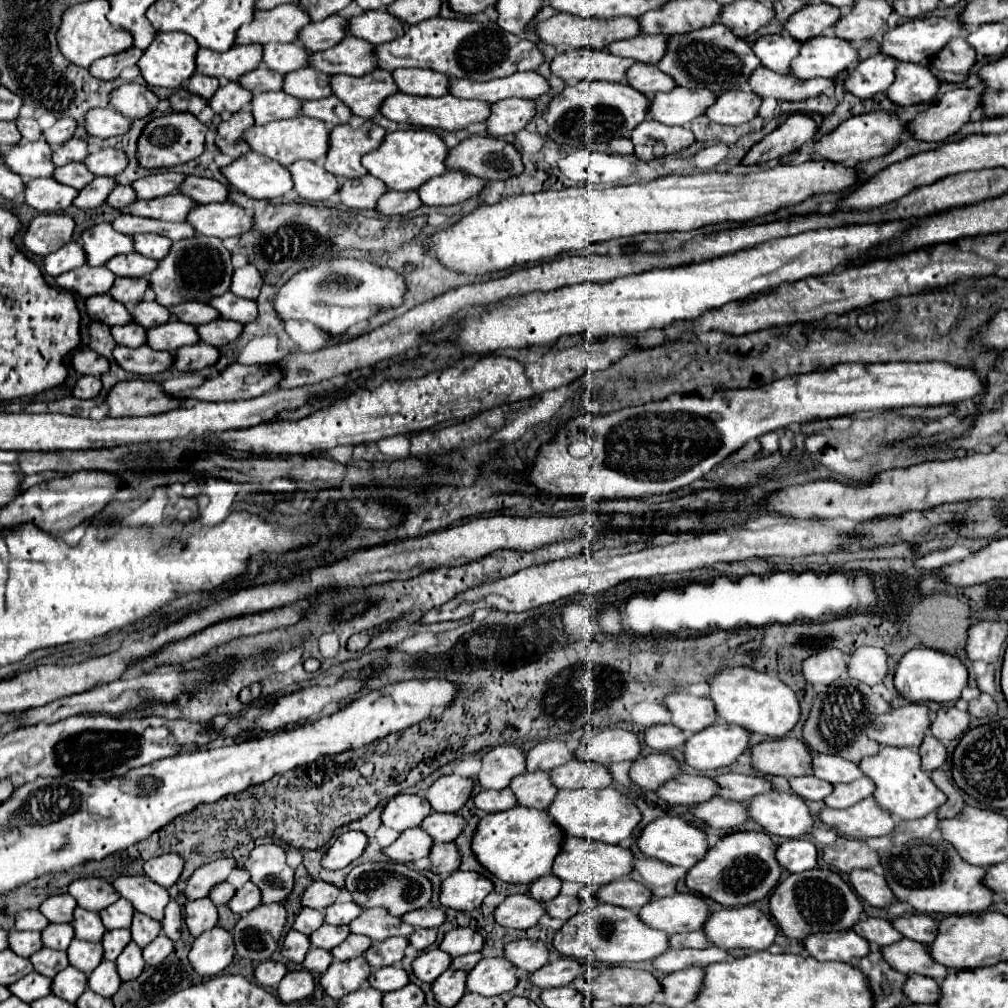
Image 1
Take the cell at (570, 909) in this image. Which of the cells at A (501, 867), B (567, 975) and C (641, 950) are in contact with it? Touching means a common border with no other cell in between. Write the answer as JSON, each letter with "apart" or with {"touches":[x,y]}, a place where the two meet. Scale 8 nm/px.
{"A":"apart","B":"apart","C":{"touches":[576,913]}}

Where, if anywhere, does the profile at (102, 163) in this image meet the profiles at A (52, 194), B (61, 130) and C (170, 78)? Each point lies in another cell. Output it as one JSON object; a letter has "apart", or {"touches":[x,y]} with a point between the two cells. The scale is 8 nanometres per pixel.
{"A":"apart","B":"apart","C":"apart"}

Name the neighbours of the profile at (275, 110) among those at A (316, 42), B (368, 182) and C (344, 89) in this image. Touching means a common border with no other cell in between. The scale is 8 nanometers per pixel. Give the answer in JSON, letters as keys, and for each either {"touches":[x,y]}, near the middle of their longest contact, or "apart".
{"A":"apart","B":"apart","C":"apart"}

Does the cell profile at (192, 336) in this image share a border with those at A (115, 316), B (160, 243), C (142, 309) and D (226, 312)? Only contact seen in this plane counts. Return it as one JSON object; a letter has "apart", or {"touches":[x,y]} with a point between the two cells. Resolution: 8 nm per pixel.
{"A":"apart","B":"apart","C":{"touches":[159,324]},"D":"apart"}

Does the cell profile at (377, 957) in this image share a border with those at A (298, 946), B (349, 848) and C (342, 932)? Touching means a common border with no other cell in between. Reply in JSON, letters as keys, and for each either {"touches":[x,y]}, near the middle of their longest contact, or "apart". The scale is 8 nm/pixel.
{"A":"apart","B":"apart","C":"apart"}

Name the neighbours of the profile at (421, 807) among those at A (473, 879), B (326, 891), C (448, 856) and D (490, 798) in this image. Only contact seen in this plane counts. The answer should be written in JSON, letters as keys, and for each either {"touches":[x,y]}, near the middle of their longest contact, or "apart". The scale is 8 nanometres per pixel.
{"A":"apart","B":"apart","C":"apart","D":"apart"}

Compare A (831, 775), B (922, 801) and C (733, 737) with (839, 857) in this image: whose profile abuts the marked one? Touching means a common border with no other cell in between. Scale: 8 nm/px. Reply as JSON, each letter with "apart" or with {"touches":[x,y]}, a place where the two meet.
{"A":"apart","B":"apart","C":"apart"}

